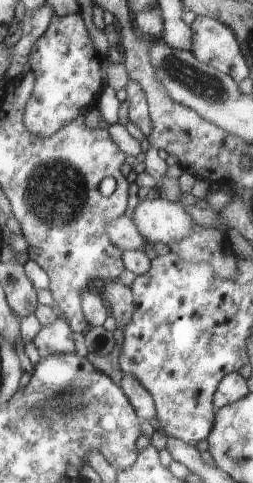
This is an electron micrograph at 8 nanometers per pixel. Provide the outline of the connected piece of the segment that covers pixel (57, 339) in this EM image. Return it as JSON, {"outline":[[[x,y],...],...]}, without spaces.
{"outline":[[[55,318],[47,327],[42,327],[32,341],[41,357],[54,353],[76,353],[73,334],[66,320]]]}

